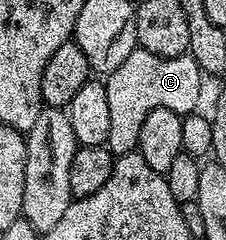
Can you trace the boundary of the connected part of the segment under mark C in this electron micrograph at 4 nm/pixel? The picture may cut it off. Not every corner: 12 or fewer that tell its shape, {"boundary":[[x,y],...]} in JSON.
{"boundary":[[139,46],[107,73],[106,147],[137,151],[150,110],[195,113],[201,75],[191,54]]}

